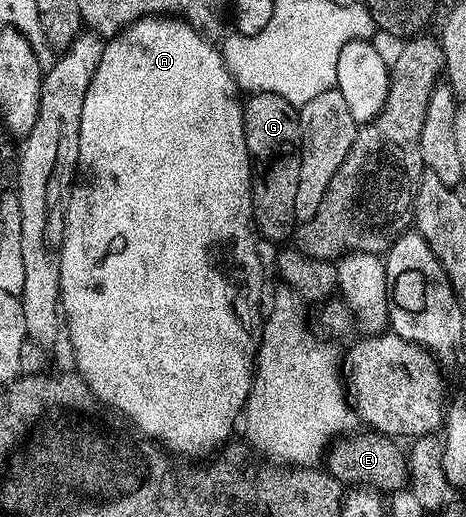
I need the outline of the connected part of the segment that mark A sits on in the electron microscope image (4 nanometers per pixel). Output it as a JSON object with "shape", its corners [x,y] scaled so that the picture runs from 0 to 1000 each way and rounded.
{"shape":[[[315,31],[296,35],[268,58],[247,66],[219,91],[215,124],[206,124],[206,139],[189,162],[189,178],[180,186],[180,209],[172,217],[172,294],[167,296],[167,325],[163,342],[146,368],[142,391],[142,439],[133,445],[133,484],[122,485],[129,511],[129,607],[137,617],[137,638],[150,644],[150,669],[159,675],[159,700],[165,721],[197,750],[197,758],[221,785],[251,797],[264,810],[275,812],[277,822],[294,838],[330,849],[345,859],[367,880],[388,882],[399,890],[442,890],[470,867],[496,853],[502,822],[513,822],[515,803],[521,799],[528,776],[536,764],[536,747],[545,739],[545,718],[554,689],[554,663],[562,658],[562,632],[567,607],[554,602],[554,590],[562,584],[562,499],[554,493],[556,455],[545,433],[545,389],[541,387],[541,315],[536,296],[528,284],[528,257],[524,255],[524,232],[519,230],[521,191],[515,188],[511,164],[502,149],[489,139],[485,118],[476,112],[474,95],[457,89],[453,75],[425,58],[416,58],[388,33],[382,31]]]}

